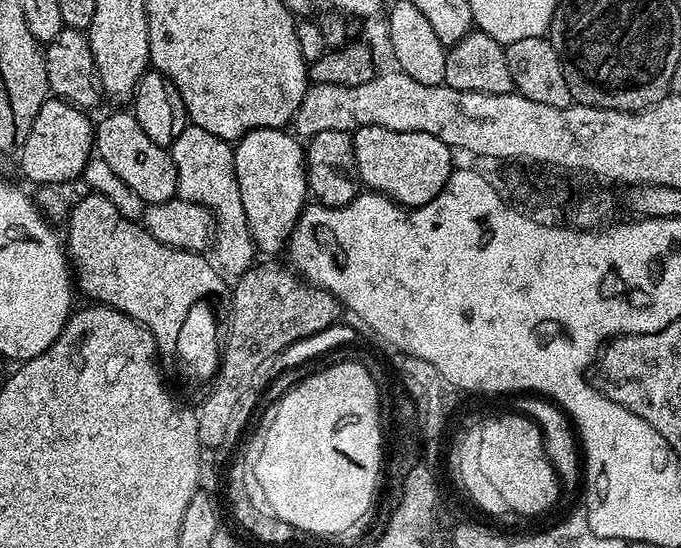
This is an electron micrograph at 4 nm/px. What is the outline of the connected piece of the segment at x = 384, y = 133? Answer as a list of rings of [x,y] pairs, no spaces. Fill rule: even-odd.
[[[366,126],[352,133],[352,141],[359,183],[365,189],[380,192],[409,208],[420,208],[430,202],[444,189],[454,171],[453,149],[430,134]]]

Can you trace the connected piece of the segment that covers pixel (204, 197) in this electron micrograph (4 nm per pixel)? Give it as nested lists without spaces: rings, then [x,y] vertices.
[[[185,126],[182,134],[178,134],[178,138],[172,143],[170,151],[174,170],[178,174],[176,190],[179,199],[189,200],[198,206],[206,206],[206,210],[212,214],[214,239],[210,248],[211,251],[216,251],[215,263],[221,273],[229,277],[243,276],[253,267],[258,249],[248,229],[246,210],[242,210],[242,190],[238,190],[236,153],[233,145],[210,134],[210,130]]]

